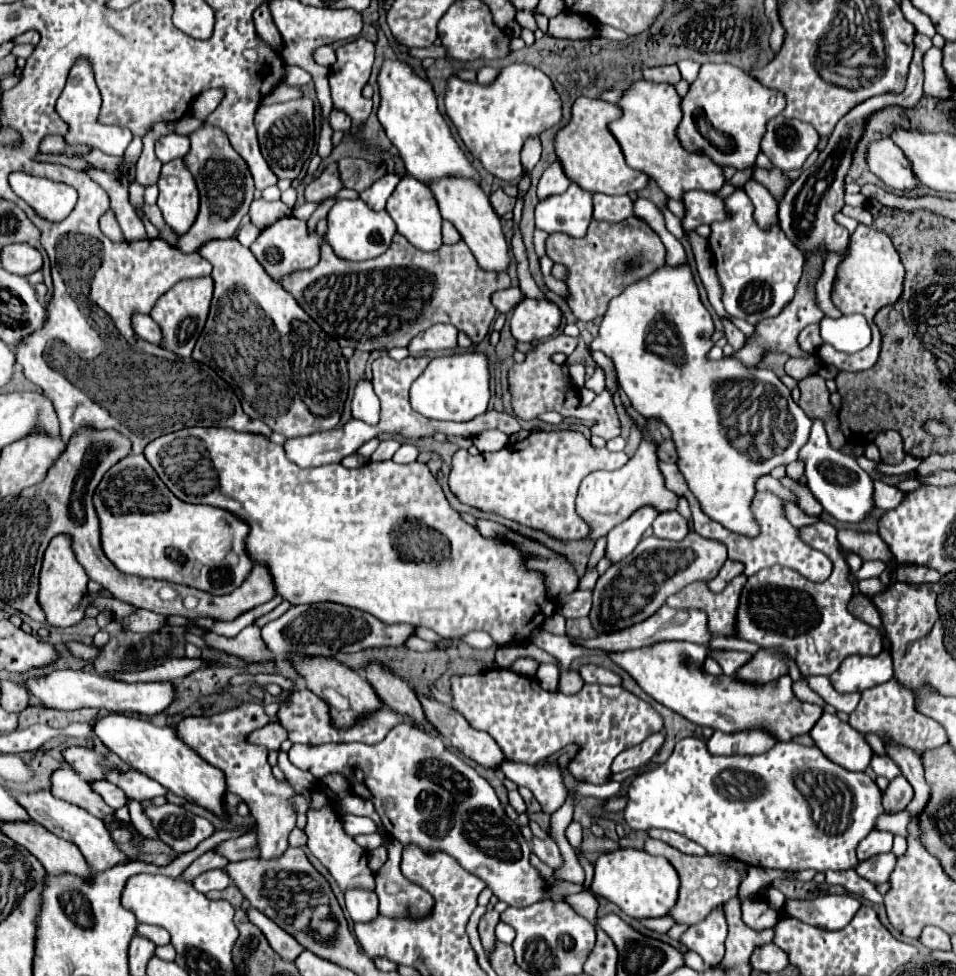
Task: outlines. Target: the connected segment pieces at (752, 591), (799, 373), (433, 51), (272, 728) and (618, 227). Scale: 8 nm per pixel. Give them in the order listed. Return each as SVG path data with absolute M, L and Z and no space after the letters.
M815 522L811 526L799 528L799 538L811 548L823 552L833 562L833 574L821 582L809 582L801 578L797 572L773 566L759 570L749 576L739 602L737 612L737 630L741 630L739 638L757 642L759 646L777 646L785 650L801 672L801 680L793 682L793 694L803 702L817 704L824 708L824 700L807 684L809 676L835 672L845 656L861 654L861 656L877 656L883 650L881 632L853 614L847 612L847 600L851 598L851 570L845 554L839 550L837 530L827 522Z
M811 354L811 358L807 358L807 360L791 358L791 360L787 360L787 364L785 364L785 372L787 372L791 378L795 378L795 380L805 378L805 376L817 372L819 368L821 368L821 362L817 362L817 356L815 356L815 354Z
M429 46L425 50L417 50L417 48L411 50L411 56L415 56L415 58L441 58L445 54L447 54L445 46Z
M269 722L263 728L253 730L247 736L247 742L249 744L259 744L259 746L265 746L267 750L279 750L279 746L281 746L283 740L287 740L287 732L277 722Z
M633 216L619 224L591 220L587 234L583 238L573 238L563 232L551 234L547 238L547 256L553 262L565 264L569 270L569 308L575 314L575 318L593 320L607 312L609 302L617 294L621 294L621 290L629 282L645 278L645 274L665 264L665 246L647 222Z

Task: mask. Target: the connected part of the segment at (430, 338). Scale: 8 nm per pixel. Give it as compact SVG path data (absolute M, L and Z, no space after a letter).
M433 324L417 338L413 338L407 348L411 356L419 356L419 352L423 350L445 350L455 346L457 346L457 328L449 324Z

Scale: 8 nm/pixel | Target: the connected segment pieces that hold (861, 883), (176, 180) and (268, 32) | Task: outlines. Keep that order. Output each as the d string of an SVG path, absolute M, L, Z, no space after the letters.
M827 870L827 884L841 884L847 892L853 892L871 904L883 904L883 896L875 890L871 882L861 878L855 870Z
M177 158L163 164L157 186L157 206L161 208L165 222L177 234L185 234L189 226L193 226L199 210L199 190L193 174L185 168L183 160Z
M267 2L261 4L261 8L255 10L253 22L255 22L255 30L257 30L259 38L261 38L263 42L267 42L275 52L281 52L281 48L283 48L283 40L281 40L279 30L273 26L271 14L269 14L269 10L267 10Z

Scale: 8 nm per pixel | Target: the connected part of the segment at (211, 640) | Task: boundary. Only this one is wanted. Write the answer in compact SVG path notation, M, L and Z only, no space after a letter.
M251 624L251 626L243 628L235 638L225 638L225 636L217 636L213 632L205 632L203 640L209 646L217 648L217 650L225 650L229 654L237 654L245 662L273 660L273 658L269 658L269 652L265 650L259 634L261 634L261 628L257 624Z

